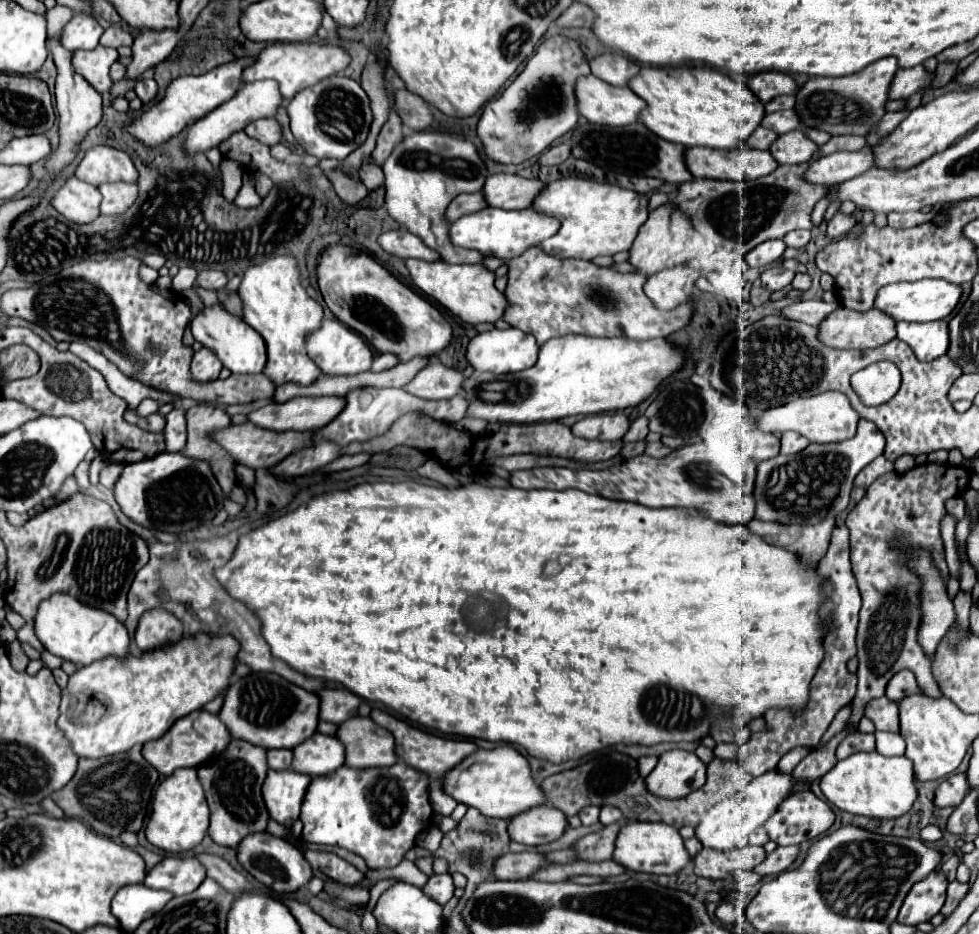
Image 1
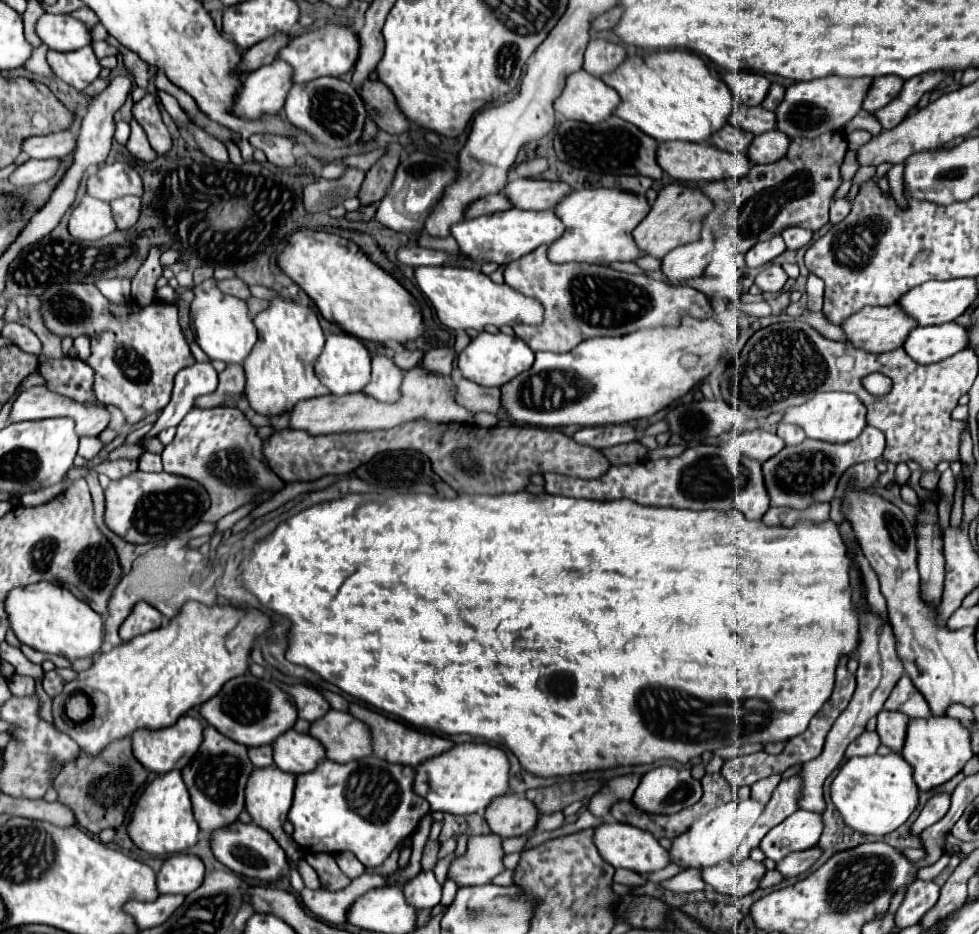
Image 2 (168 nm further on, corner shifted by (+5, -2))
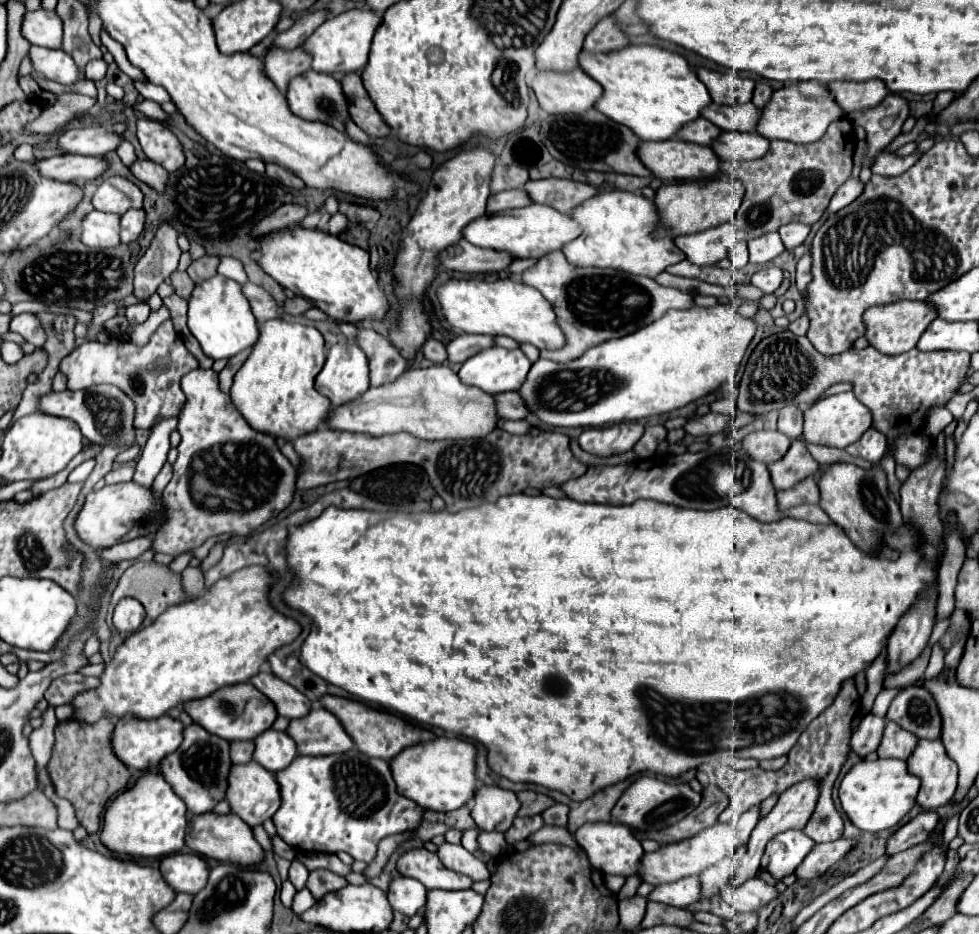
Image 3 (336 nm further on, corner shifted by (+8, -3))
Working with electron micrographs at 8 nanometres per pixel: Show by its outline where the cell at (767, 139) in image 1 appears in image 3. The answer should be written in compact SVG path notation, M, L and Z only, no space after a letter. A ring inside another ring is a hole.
M699 118L699 120L693 120L691 124L687 124L687 128L683 128L683 132L679 132L679 138L685 140L685 142L695 142L695 144L705 144L705 146L713 146L713 142L721 136L721 130L705 120L705 118Z

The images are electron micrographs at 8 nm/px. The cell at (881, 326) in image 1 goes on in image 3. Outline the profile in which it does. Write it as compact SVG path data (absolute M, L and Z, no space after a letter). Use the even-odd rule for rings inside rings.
M903 300L903 302L873 306L863 314L865 338L869 340L869 346L879 350L881 354L903 354L915 348L919 336L925 332L927 324L931 324L931 320L935 318L937 318L937 312L925 302Z

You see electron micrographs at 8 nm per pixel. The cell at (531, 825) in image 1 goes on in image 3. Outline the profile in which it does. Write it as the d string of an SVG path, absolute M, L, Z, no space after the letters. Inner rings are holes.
M483 786L475 792L475 806L471 818L481 830L507 832L521 810L521 802L515 792L499 786Z

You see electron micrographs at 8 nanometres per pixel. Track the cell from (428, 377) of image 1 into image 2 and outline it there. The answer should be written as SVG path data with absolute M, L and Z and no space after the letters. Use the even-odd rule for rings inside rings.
M456 377L456 389L458 403L462 403L472 413L498 413L502 409L498 387L480 387L464 377Z

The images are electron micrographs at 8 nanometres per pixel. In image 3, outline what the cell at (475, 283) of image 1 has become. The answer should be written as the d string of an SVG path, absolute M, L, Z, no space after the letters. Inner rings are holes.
M451 278L437 288L437 298L445 320L459 332L469 334L505 334L517 342L529 342L541 348L561 348L563 334L555 324L555 312L551 304L535 288L515 282L511 278L499 278L493 282L479 278Z

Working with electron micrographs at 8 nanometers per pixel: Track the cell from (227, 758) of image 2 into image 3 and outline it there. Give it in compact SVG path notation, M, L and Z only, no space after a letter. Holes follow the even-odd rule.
M199 724L187 726L183 734L185 734L183 744L171 756L167 756L167 760L163 760L161 770L165 780L169 780L169 784L173 786L175 794L181 800L185 800L187 812L193 816L201 816L201 814L213 812L215 806L221 800L225 800L227 786L229 786L227 782L233 768L233 762L229 756L229 742L215 734L209 734Z

